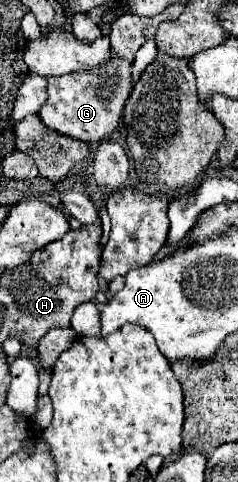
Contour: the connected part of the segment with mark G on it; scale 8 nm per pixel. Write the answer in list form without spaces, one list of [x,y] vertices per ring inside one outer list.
[[[112,54],[108,66],[72,72],[66,76],[46,76],[46,82],[48,98],[38,110],[44,126],[62,136],[70,136],[88,144],[100,142],[120,126],[122,110],[132,90],[132,64],[126,58],[116,58]]]

